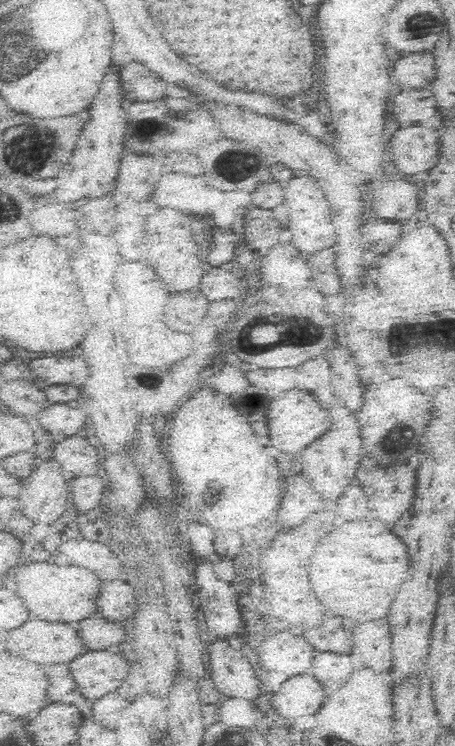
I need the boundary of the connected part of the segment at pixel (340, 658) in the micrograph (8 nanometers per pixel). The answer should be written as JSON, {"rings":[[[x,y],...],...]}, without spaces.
{"rings":[[[316,650],[313,662],[310,664],[310,671],[325,688],[327,696],[346,684],[355,667],[353,655]]]}

